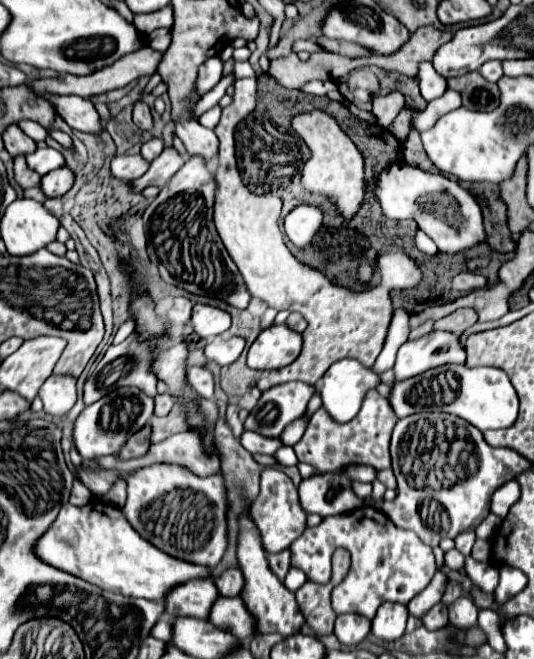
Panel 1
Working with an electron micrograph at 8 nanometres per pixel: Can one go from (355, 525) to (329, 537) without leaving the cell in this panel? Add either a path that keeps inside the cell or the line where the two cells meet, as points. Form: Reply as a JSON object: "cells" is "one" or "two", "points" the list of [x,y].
{"cells":"one","points":[[336,525]]}

